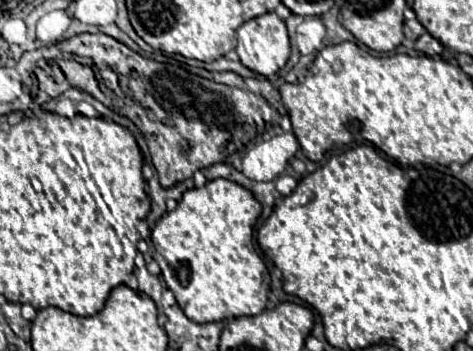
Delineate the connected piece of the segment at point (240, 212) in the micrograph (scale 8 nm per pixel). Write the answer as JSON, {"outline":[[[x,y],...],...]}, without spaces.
{"outline":[[[217,178],[207,182],[203,188],[187,190],[177,208],[173,212],[167,212],[155,224],[151,240],[153,246],[157,246],[157,256],[167,262],[167,268],[161,268],[161,278],[175,294],[177,304],[181,306],[185,316],[189,316],[189,320],[197,324],[223,322],[237,316],[257,316],[267,308],[271,278],[265,262],[253,246],[253,228],[259,214],[261,204],[247,188],[225,178]]]}

